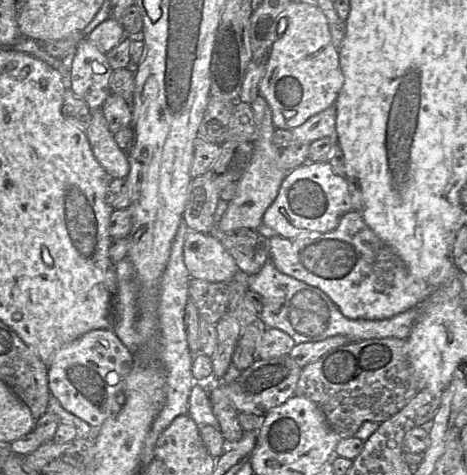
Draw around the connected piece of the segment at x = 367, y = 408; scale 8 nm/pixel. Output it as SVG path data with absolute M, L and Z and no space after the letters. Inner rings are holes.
M395 337L351 342L330 350L312 362L302 372L295 396L314 402L324 413L330 427L344 438L355 437L366 421L383 423L398 413L418 392L418 382L410 361L410 345L407 339Z

